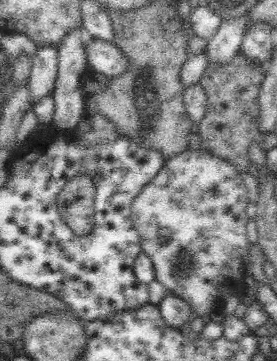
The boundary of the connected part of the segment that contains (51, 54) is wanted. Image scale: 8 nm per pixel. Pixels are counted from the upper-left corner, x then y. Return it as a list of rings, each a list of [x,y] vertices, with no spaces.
[[[38,47],[32,56],[32,73],[28,79],[32,108],[44,96],[52,96],[57,80],[58,50],[56,47]]]

